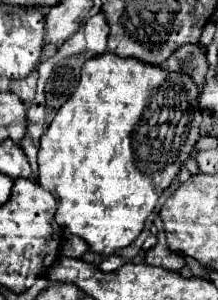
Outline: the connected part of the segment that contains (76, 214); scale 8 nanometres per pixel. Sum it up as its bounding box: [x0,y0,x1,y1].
[38,51,202,255]

